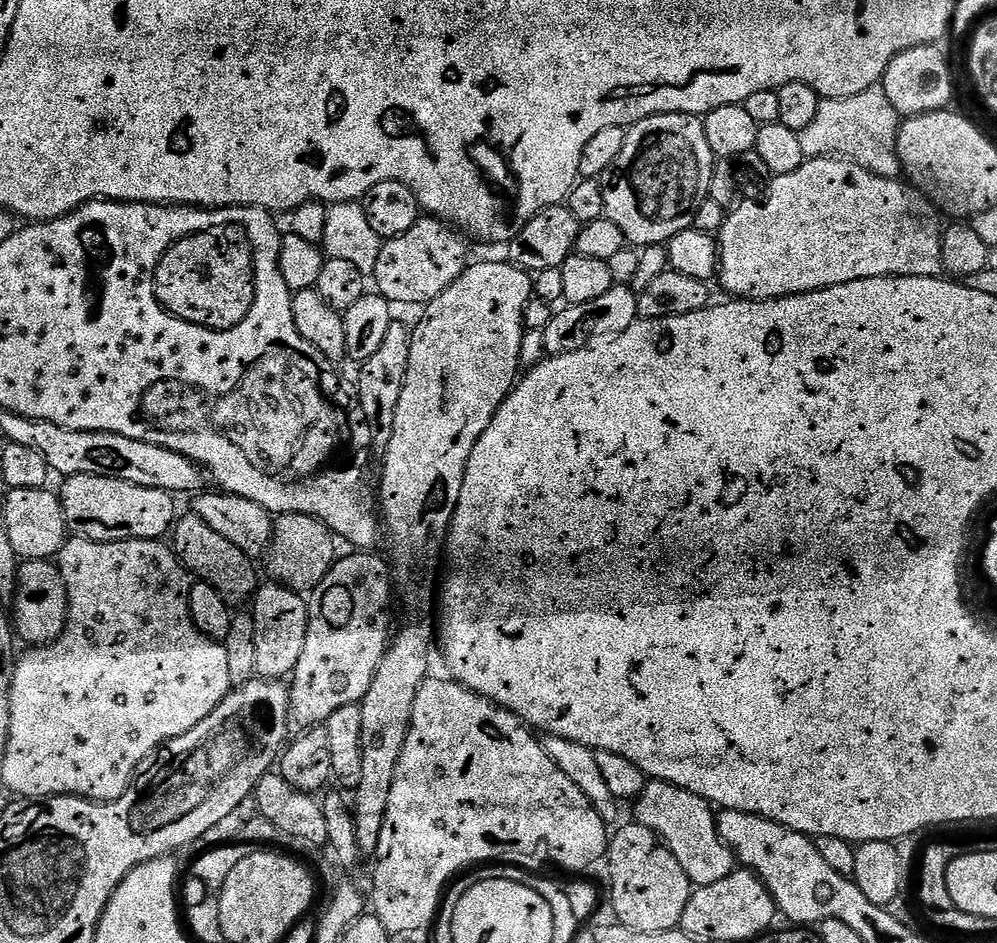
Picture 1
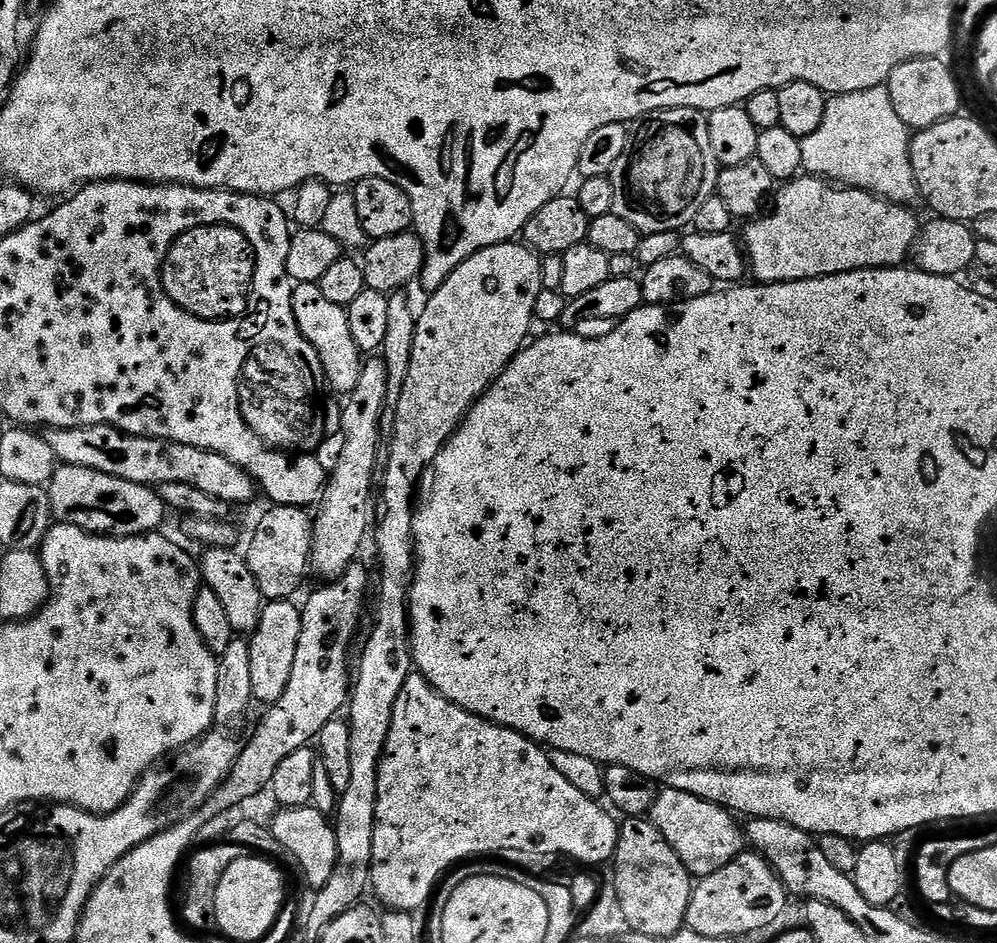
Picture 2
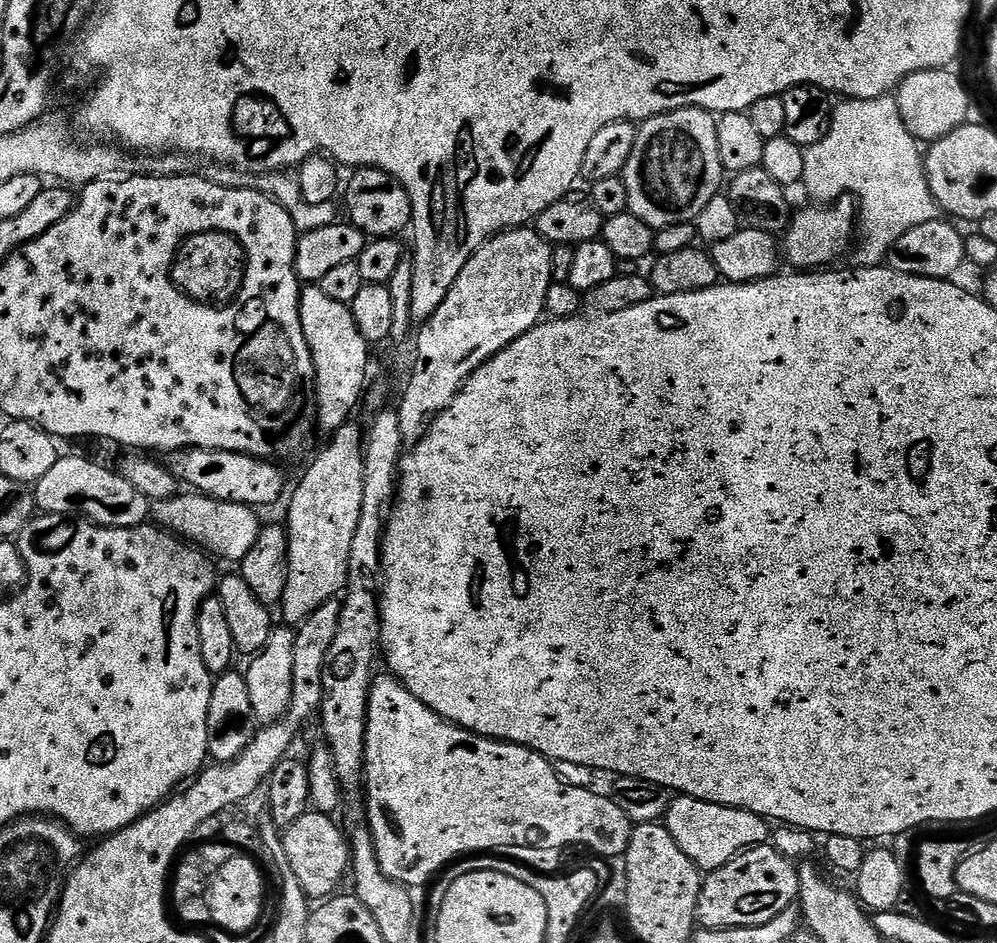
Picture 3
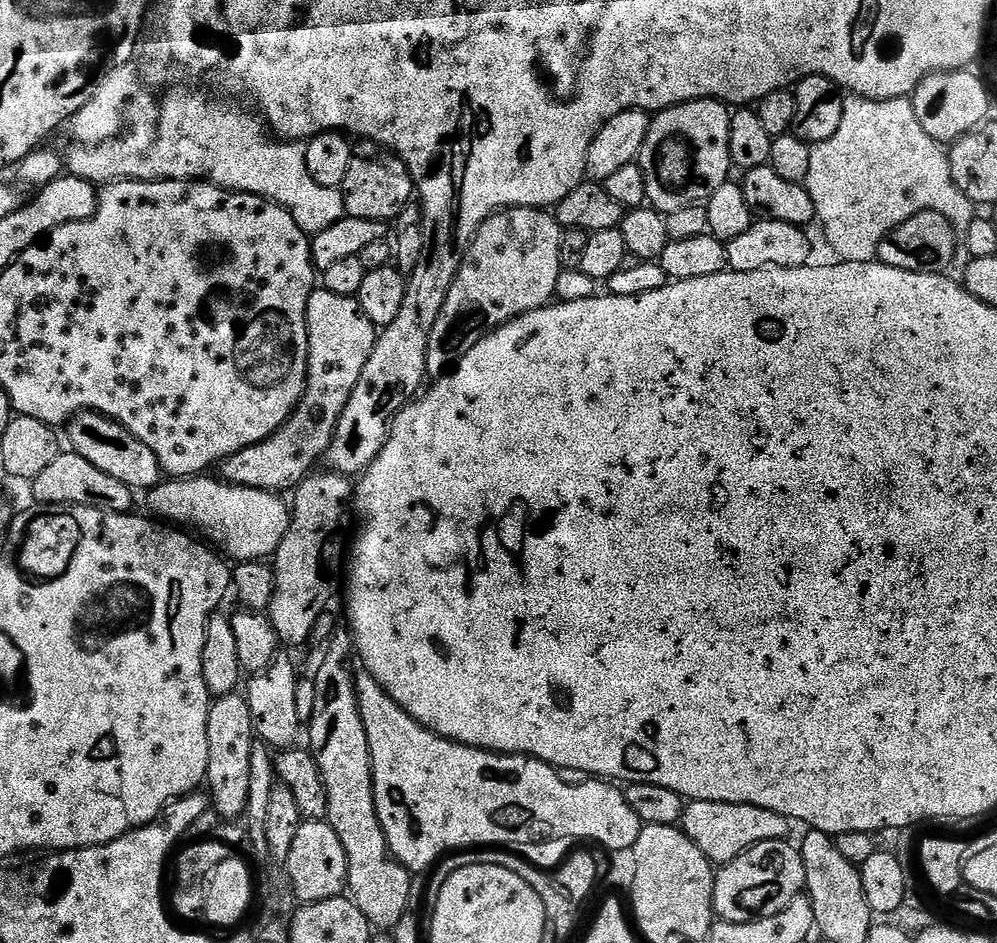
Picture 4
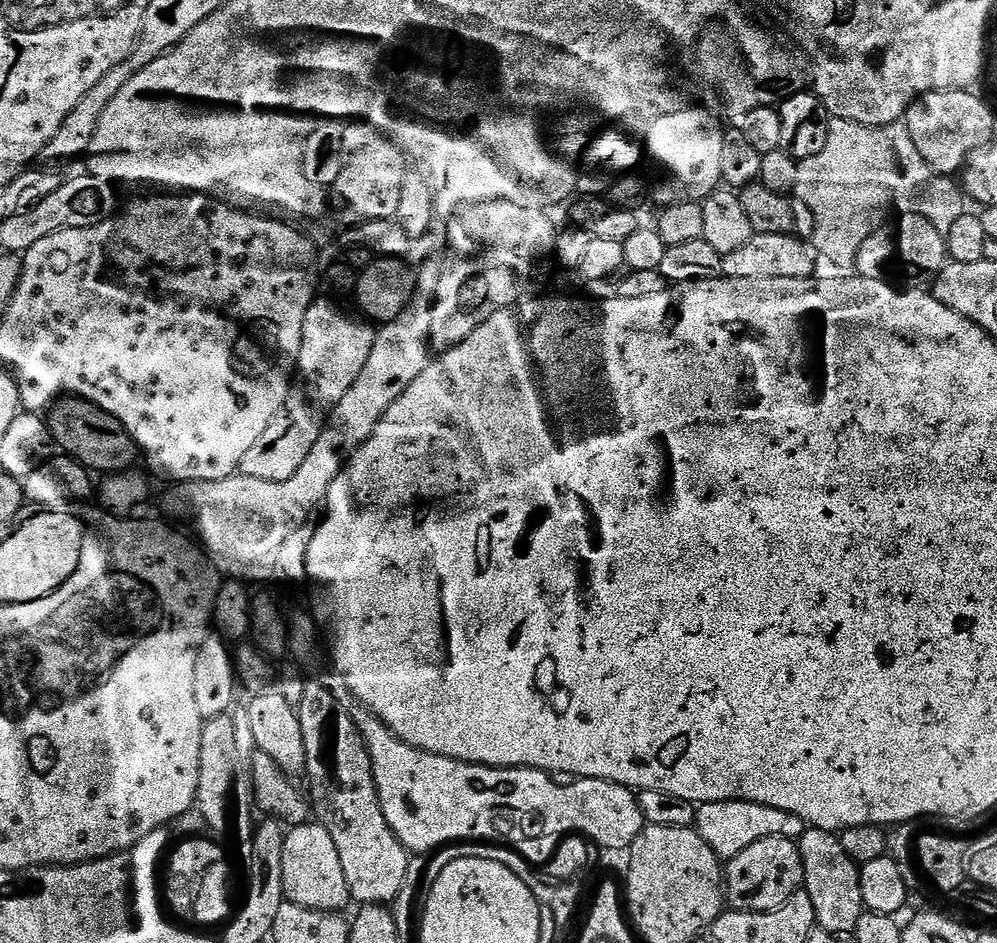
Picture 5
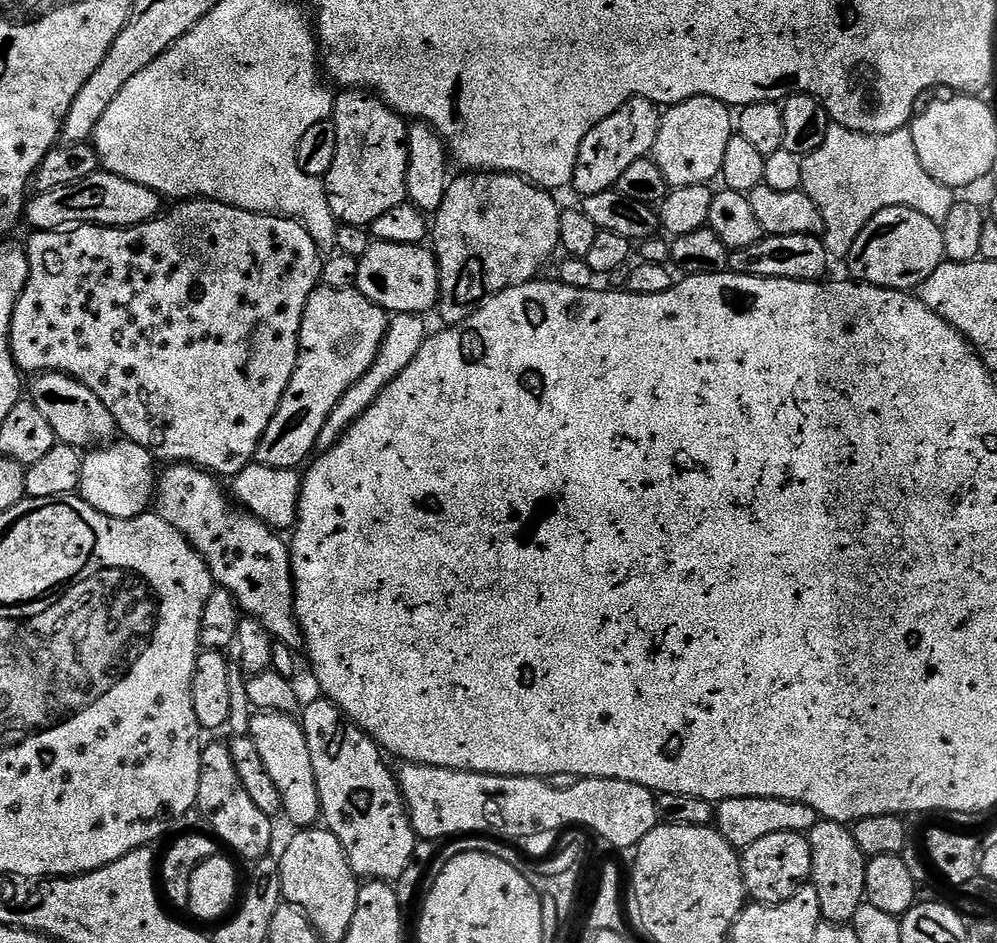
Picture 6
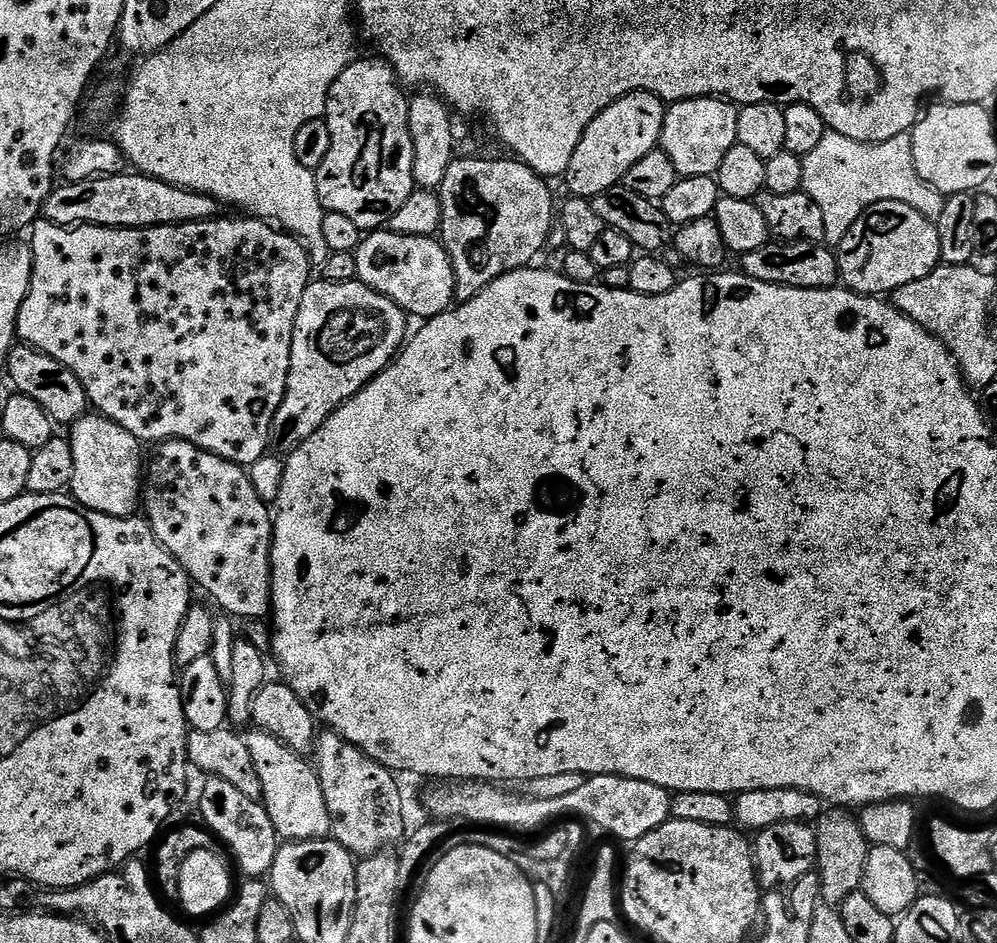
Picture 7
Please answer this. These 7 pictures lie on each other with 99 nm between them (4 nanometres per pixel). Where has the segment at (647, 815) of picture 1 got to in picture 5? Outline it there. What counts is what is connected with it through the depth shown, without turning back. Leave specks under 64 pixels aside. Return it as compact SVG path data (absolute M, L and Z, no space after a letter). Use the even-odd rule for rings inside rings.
M727 800L726 802L710 802L701 804L696 810L696 833L714 850L721 861L727 862L738 858L746 846L754 846L754 842L762 842L762 838L786 838L799 841L806 831L802 818L794 814L786 814L786 810L774 810L774 806L762 806L758 802L745 800Z

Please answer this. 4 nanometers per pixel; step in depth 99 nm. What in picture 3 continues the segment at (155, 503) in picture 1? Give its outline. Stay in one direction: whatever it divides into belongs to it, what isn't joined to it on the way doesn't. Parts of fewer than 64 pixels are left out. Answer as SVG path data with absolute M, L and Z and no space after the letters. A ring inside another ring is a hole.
M61 455L60 460L54 462L54 467L34 485L34 495L36 507L41 513L91 520L94 524L101 524L103 528L138 528L150 516L149 500L141 492L134 490L134 486L130 486L130 482L126 482L126 478L120 475L119 471L112 469L111 472L84 456Z

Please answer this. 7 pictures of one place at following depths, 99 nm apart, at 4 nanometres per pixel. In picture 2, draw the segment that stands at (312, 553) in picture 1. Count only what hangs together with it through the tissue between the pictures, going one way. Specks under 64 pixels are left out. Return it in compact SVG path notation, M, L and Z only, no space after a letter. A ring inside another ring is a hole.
M277 504L269 509L269 512L257 522L256 529L248 540L246 559L250 566L250 574L254 574L254 582L258 582L258 590L264 595L265 601L286 600L295 597L295 592L304 584L304 575L309 575L310 572L313 517L305 509L285 504Z

